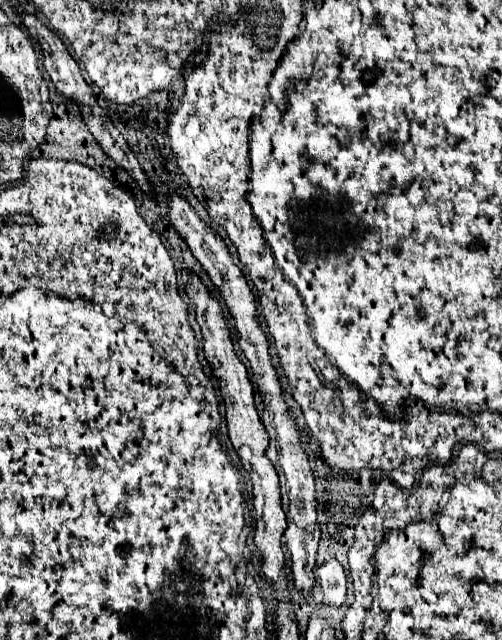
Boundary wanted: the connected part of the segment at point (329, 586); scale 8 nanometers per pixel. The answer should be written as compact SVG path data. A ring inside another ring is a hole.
M332 560L320 568L316 568L316 578L320 584L320 590L324 592L326 606L342 606L346 602L346 574L344 568ZM336 564L336 568L332 568Z

